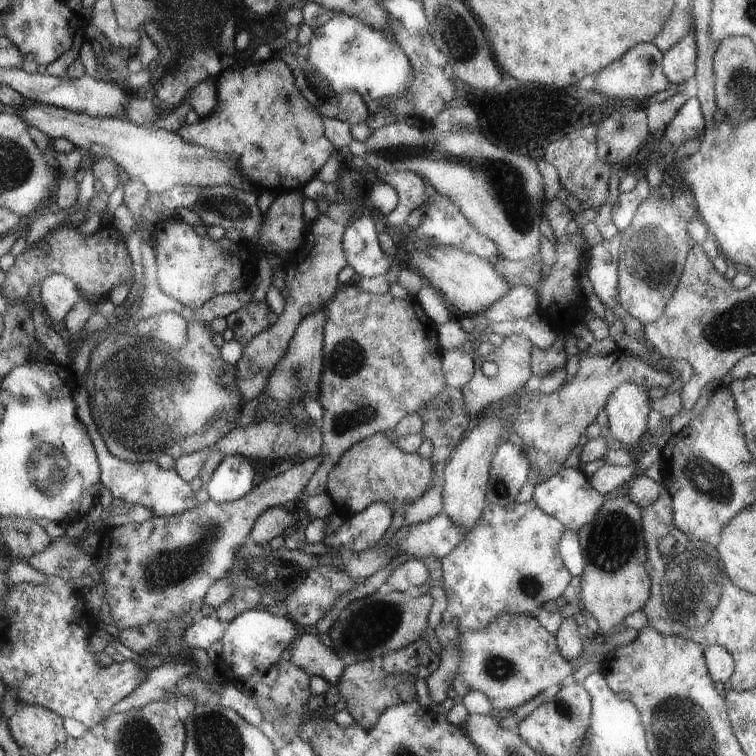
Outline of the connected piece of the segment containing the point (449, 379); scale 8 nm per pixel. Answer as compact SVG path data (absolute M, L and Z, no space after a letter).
M462 346L442 350L440 354L441 372L444 384L459 389L472 377L472 360Z

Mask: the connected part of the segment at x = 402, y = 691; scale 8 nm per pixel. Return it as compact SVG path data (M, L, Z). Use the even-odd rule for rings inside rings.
M365 659L347 665L334 687L340 700L345 701L345 709L352 716L353 723L369 728L384 708L416 698L413 686L415 680L413 675L407 673L388 675L370 659Z

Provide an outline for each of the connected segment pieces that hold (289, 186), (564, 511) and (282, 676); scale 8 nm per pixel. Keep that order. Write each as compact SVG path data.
M270 57L260 63L242 63L238 60L223 69L215 80L218 103L213 112L194 125L183 124L177 132L189 144L198 144L216 153L239 155L242 171L252 178L260 190L282 192L299 189L335 152L331 141L323 134L323 116L301 94L293 80L293 73L281 59Z
M561 467L556 473L546 478L541 483L537 483L533 487L532 501L537 508L552 516L563 526L565 531L577 533L585 524L590 523L599 507L605 502L606 496L599 494L591 488L588 478L577 467L563 468Z
M278 661L278 675L270 688L270 699L276 704L280 716L272 723L286 738L296 738L296 728L303 717L301 700L307 700L310 694L308 680L310 676L297 665L289 661Z

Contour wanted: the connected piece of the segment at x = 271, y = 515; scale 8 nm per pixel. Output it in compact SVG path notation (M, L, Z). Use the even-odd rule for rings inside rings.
M274 506L258 518L250 535L258 545L267 544L271 538L281 535L287 528L294 528L296 522L289 511Z

